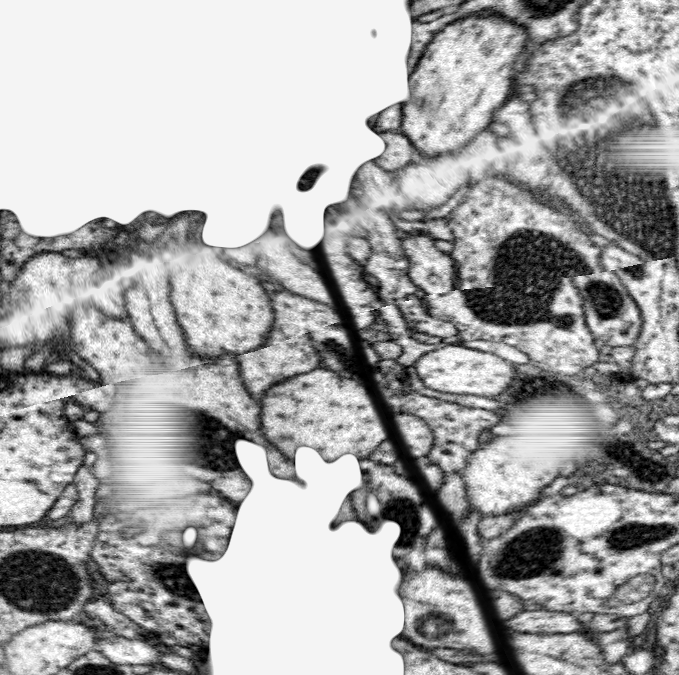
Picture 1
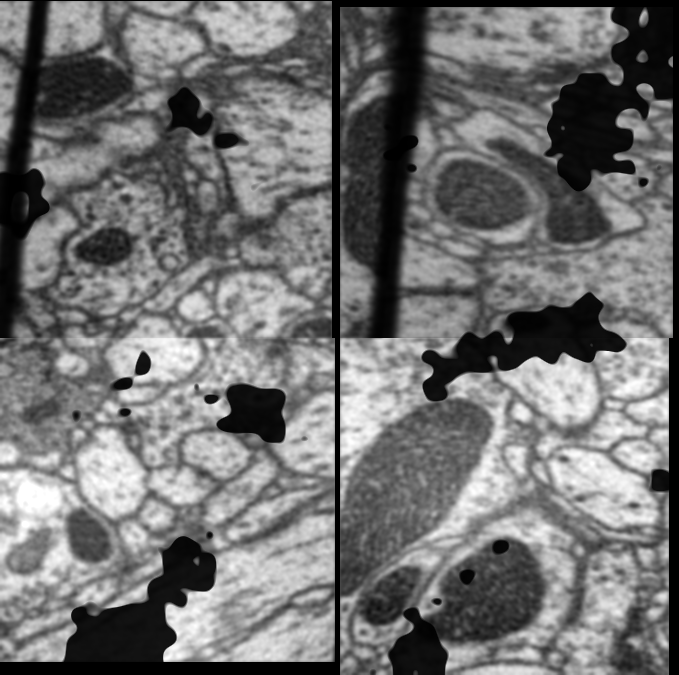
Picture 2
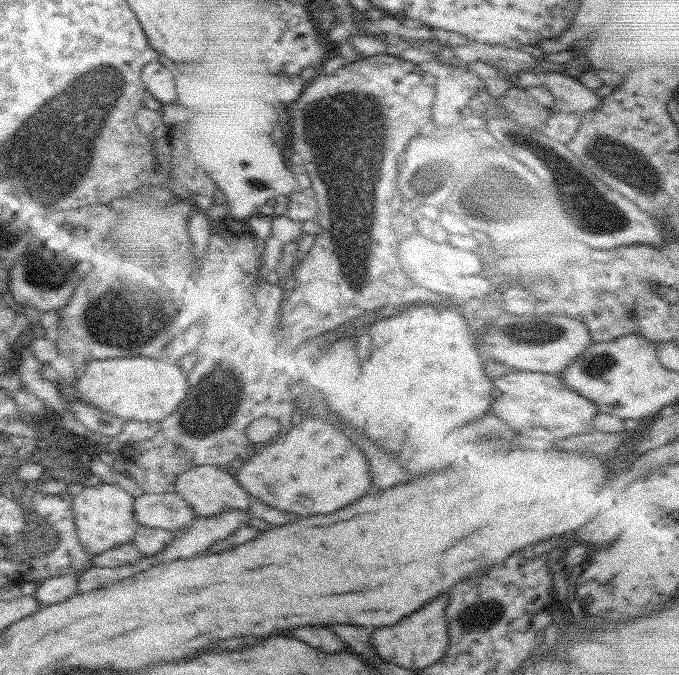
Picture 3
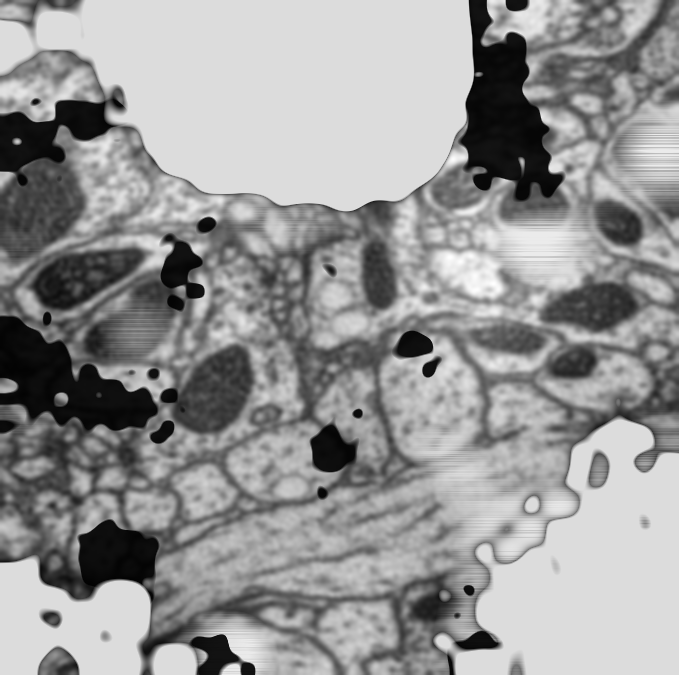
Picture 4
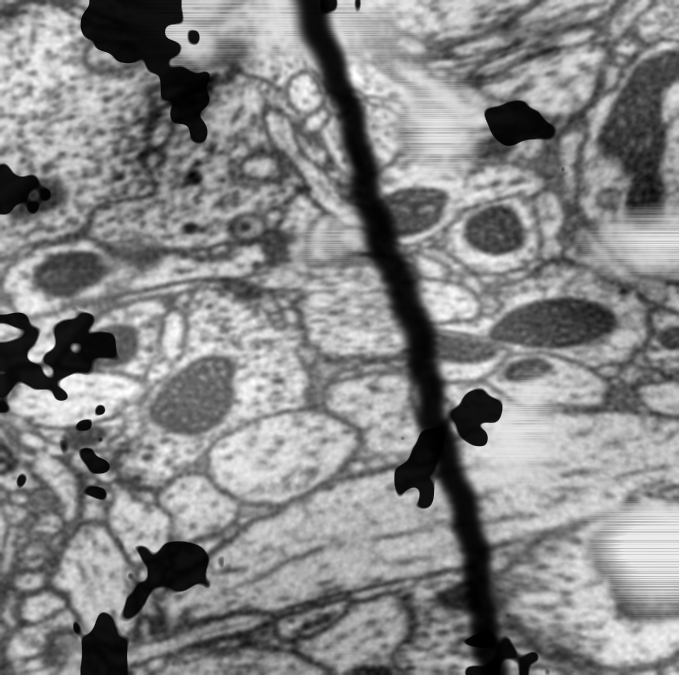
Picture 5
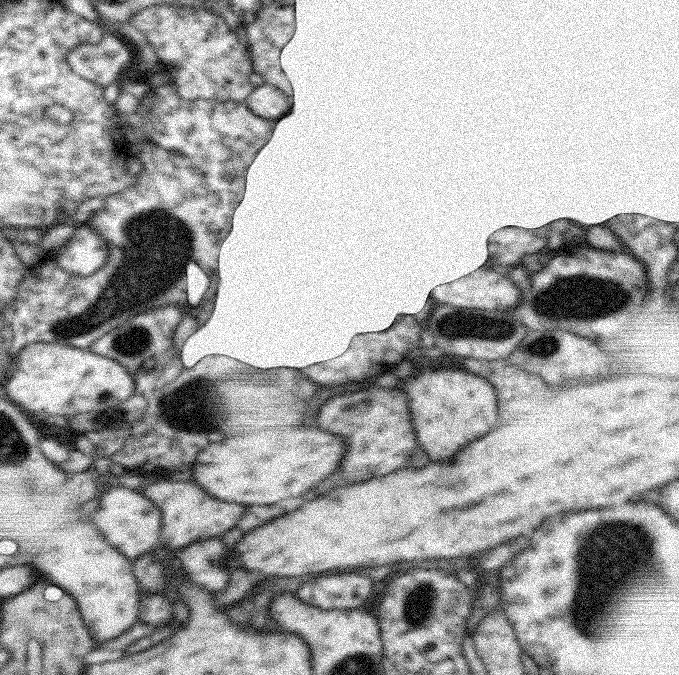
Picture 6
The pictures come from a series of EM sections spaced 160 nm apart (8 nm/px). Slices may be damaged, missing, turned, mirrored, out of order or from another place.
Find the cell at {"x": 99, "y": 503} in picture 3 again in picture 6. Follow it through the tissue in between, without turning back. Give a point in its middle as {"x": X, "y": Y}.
{"x": 73, "y": 558}

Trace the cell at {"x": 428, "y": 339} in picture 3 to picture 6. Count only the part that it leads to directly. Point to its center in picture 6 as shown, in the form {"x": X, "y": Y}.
{"x": 452, "y": 402}

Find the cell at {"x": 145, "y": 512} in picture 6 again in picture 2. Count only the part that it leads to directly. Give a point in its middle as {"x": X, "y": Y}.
{"x": 185, "y": 486}

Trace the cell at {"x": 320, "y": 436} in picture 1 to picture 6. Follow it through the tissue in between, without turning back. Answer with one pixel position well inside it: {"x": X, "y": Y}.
{"x": 268, "y": 465}

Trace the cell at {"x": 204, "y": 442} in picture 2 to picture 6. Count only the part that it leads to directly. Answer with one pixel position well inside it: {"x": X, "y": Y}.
{"x": 192, "y": 515}

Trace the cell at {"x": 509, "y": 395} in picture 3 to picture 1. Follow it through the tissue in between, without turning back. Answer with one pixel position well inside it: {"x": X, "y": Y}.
{"x": 123, "y": 362}

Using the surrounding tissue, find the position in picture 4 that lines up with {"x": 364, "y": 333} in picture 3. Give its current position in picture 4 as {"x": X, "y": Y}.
{"x": 389, "y": 334}

